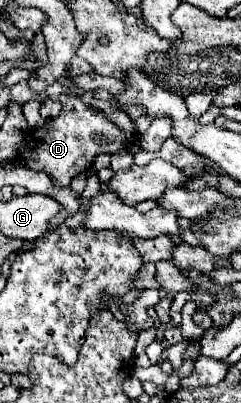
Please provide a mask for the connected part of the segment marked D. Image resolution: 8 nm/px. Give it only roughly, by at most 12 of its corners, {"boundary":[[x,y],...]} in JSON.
{"boundary":[[80,98],[30,130],[16,158],[60,186],[98,154],[126,148],[124,132]]}

